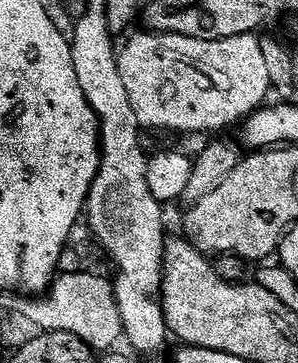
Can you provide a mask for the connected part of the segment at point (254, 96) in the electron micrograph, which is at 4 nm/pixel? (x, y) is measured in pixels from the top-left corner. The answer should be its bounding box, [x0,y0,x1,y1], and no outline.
[118,34,272,135]

